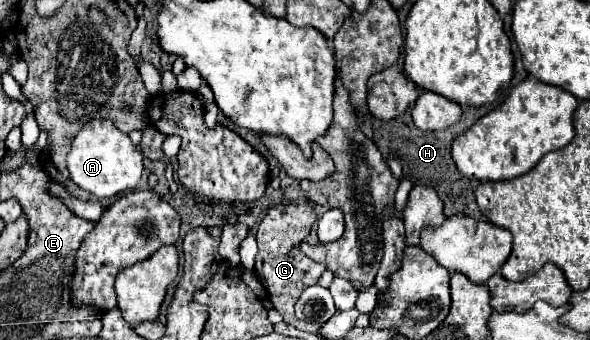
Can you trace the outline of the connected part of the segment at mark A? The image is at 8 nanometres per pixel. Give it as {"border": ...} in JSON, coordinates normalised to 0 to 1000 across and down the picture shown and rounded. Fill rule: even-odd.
{"border":[[[153,353],[122,406],[122,435],[115,447],[115,506],[119,524],[146,565],[159,571],[166,588],[200,576],[203,565],[227,559],[241,524],[241,447],[220,418],[217,394],[203,388],[186,353]]]}

